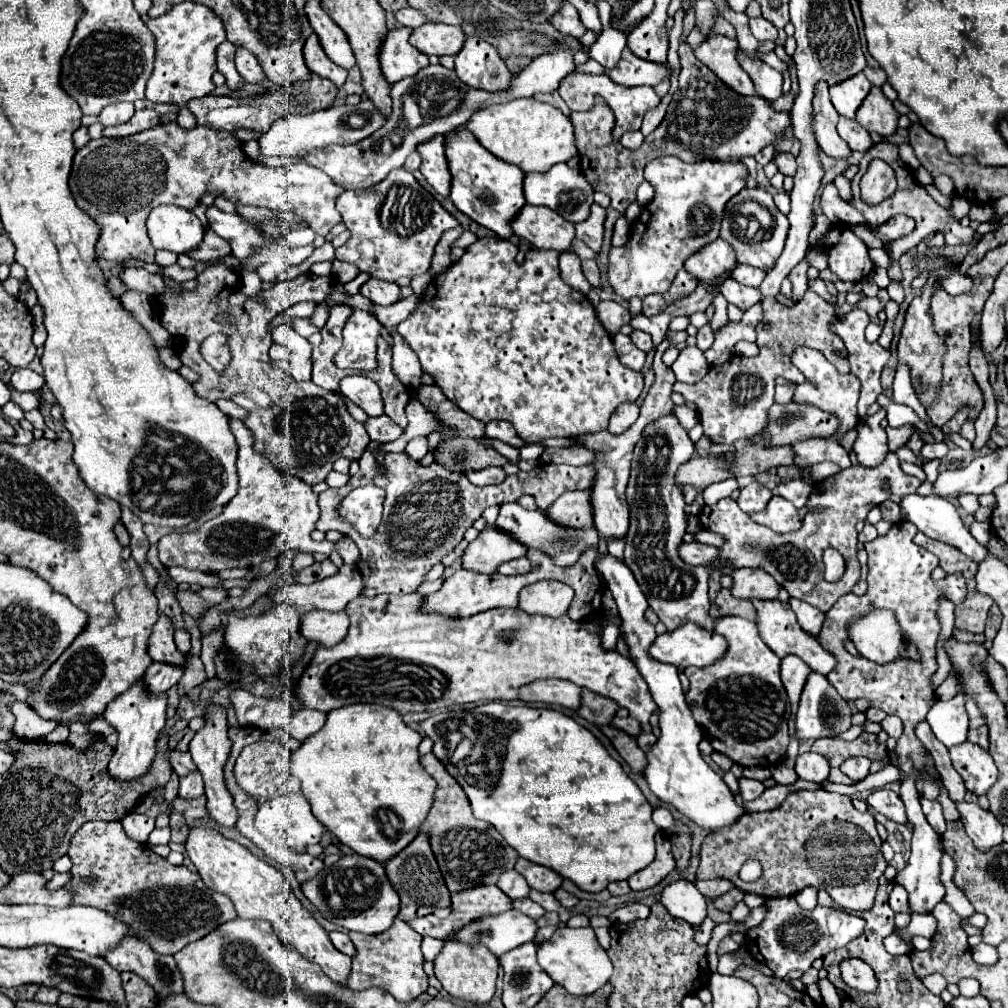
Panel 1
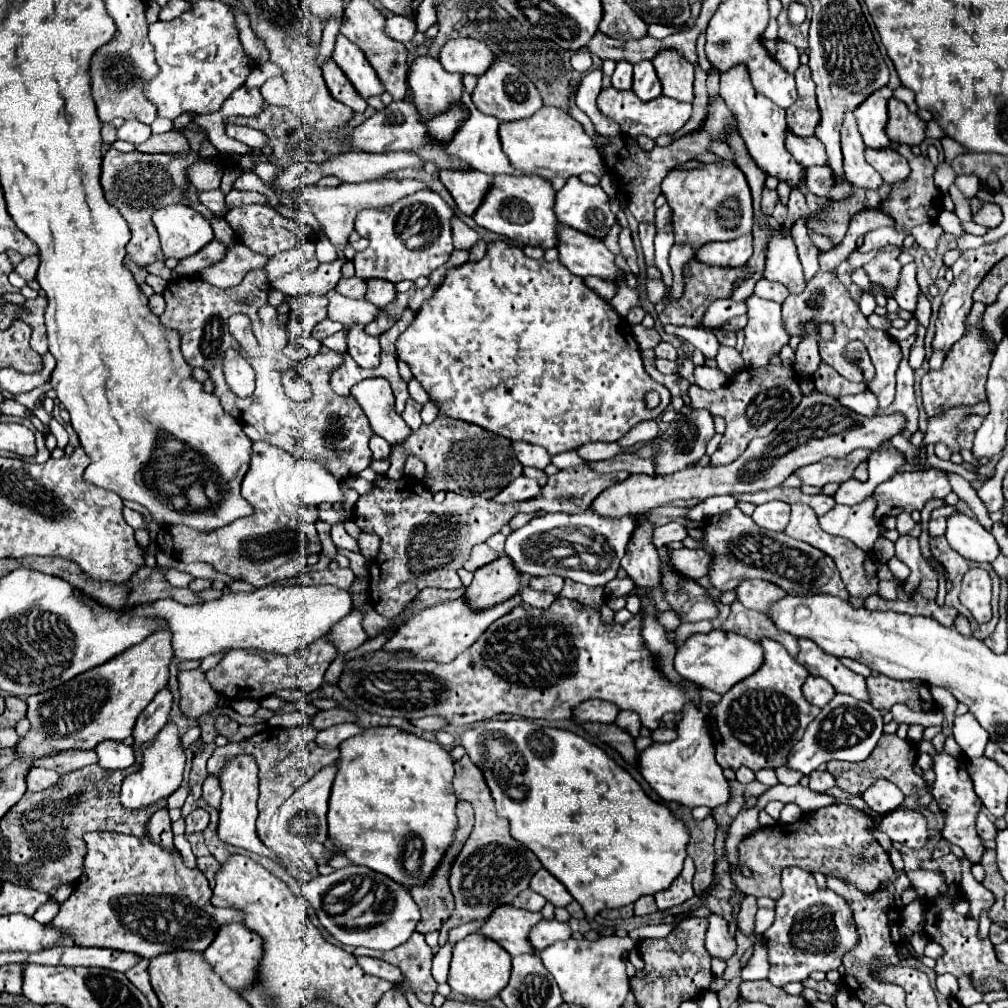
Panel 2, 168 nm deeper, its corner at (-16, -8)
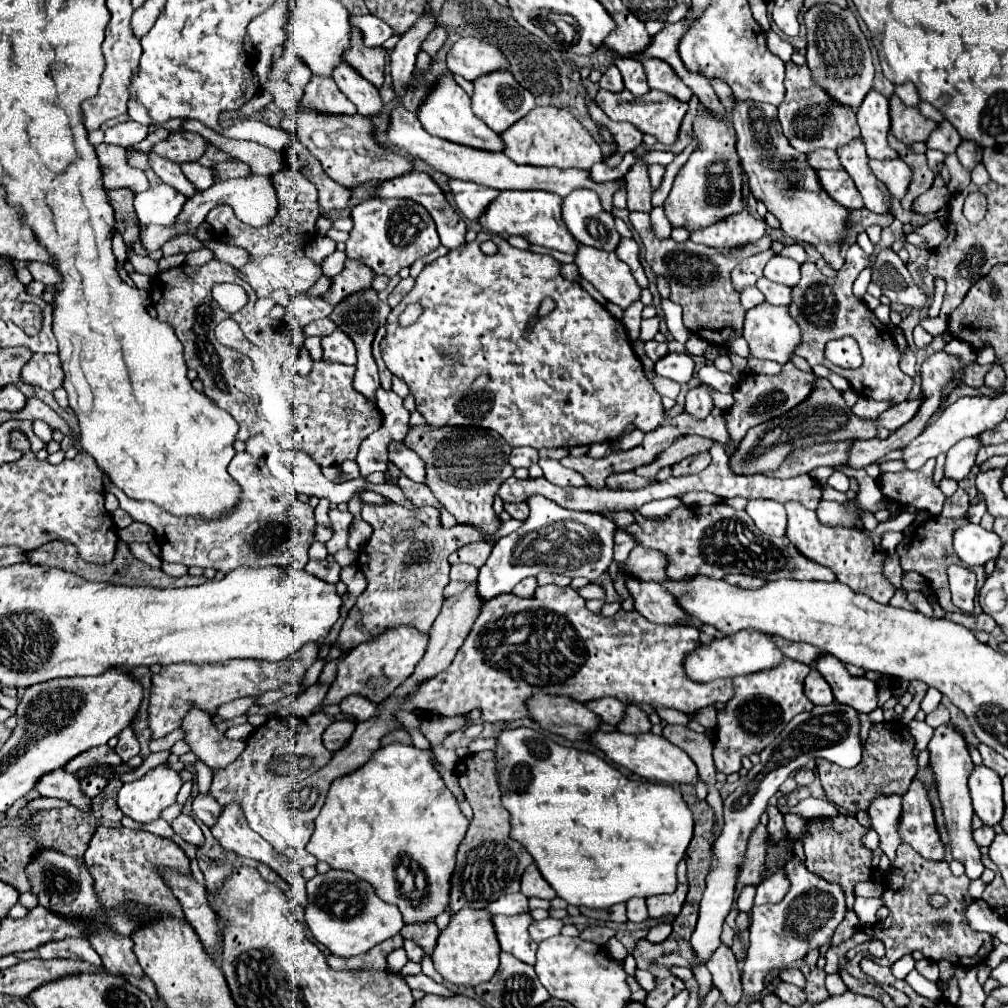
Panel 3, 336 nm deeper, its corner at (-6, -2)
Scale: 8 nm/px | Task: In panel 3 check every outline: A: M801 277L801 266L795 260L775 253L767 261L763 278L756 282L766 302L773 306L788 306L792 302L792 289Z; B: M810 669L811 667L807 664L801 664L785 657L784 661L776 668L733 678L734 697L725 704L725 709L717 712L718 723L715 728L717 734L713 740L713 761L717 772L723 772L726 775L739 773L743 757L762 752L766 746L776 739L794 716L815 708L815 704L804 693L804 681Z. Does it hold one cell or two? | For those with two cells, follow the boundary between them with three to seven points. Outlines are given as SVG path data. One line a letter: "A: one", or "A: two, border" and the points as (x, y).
A: two, border (763, 277), (777, 283), (790, 287)
B: one

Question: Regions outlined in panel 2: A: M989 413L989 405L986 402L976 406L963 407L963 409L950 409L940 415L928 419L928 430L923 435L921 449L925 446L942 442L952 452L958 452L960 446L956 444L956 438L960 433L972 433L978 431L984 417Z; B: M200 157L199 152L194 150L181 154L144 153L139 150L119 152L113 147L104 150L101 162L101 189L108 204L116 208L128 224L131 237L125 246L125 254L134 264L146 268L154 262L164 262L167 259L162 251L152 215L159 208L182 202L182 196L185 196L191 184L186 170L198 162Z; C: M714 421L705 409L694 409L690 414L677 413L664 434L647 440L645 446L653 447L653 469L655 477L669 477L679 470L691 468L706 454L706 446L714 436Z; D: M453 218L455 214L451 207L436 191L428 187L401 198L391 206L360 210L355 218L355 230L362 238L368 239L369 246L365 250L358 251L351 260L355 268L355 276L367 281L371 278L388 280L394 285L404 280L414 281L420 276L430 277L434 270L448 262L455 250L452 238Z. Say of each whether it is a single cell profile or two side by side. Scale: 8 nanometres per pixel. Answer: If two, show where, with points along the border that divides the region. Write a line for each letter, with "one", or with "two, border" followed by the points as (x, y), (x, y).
A: two, border (983, 417), (979, 414), (968, 415), (958, 425), (957, 429), (960, 432)
B: one
C: one
D: one

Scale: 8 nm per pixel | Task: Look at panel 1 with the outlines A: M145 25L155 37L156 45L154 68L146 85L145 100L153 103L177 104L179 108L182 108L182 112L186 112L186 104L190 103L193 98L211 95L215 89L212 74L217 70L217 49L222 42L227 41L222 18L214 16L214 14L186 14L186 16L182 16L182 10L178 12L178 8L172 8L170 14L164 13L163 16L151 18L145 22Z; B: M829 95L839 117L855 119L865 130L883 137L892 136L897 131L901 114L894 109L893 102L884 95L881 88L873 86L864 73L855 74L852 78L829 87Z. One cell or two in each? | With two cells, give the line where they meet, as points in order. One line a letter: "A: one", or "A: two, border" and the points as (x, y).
A: one
B: two, border (872, 85), (857, 108), (855, 118)

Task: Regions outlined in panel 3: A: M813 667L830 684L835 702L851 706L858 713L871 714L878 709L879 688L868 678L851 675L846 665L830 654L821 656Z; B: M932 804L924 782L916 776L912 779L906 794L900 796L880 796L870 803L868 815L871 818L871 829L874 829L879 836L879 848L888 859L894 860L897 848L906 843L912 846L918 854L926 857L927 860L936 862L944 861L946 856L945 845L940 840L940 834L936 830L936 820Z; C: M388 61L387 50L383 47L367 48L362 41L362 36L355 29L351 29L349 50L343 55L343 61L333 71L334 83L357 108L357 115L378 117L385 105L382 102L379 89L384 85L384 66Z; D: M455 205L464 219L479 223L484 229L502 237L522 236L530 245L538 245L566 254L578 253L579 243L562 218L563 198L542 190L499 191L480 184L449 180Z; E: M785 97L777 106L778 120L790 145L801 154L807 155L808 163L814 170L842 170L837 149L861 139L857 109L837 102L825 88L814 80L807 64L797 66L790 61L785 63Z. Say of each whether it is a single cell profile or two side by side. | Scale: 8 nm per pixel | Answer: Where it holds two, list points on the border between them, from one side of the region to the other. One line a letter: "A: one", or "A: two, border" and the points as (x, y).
A: one
B: two, border (901, 796), (902, 808), (899, 832), (903, 842)
C: two, border (343, 61), (363, 78), (379, 88)
D: two, border (500, 191), (487, 206), (479, 218), (479, 222)
E: two, border (836, 151), (834, 149), (818, 148), (807, 155)

